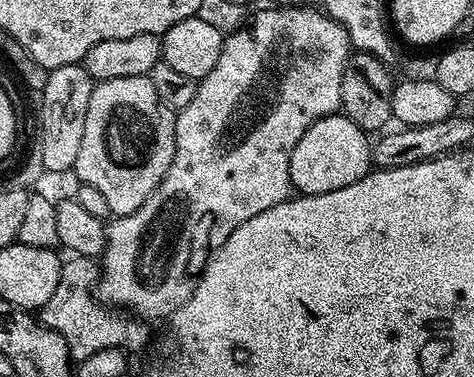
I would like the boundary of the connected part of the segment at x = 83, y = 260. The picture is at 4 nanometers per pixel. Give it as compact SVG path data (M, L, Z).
M72 255L63 260L58 289L42 309L44 326L54 329L66 341L73 360L79 361L99 353L101 349L120 349L125 353L147 348L148 327L145 320L100 302L94 288L98 282L98 263L86 255Z

